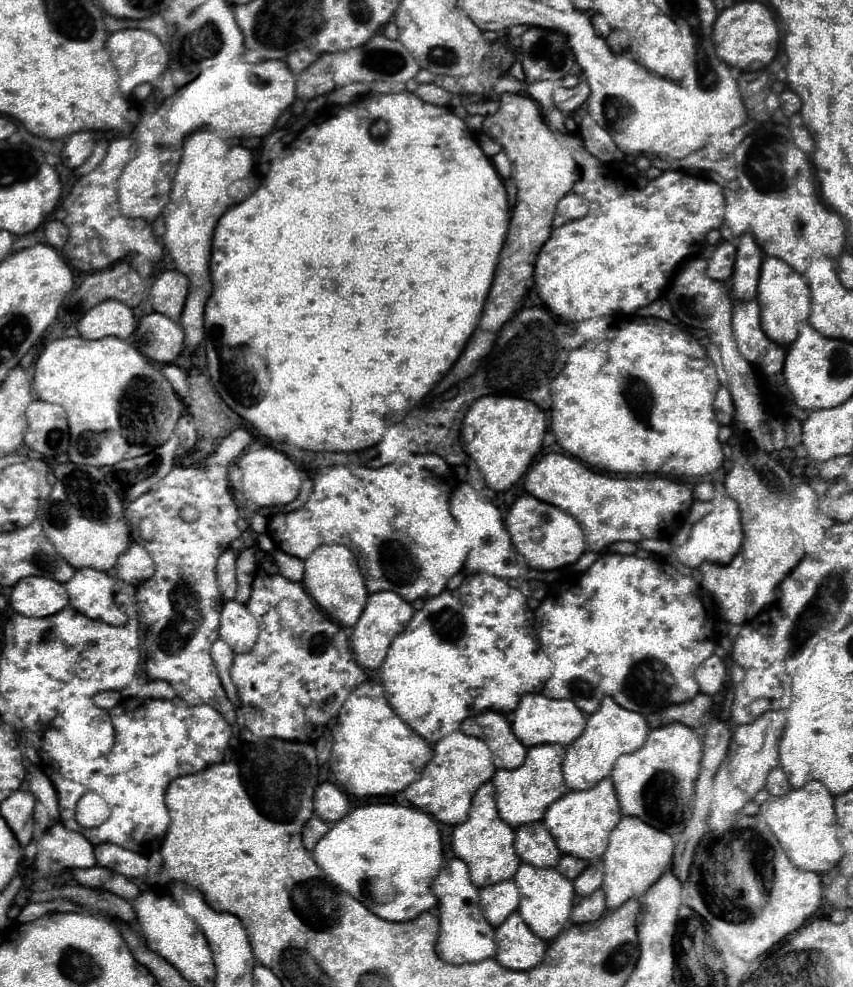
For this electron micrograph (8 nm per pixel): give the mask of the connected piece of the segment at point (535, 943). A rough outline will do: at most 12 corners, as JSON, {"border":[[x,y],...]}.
{"border":[[512,913],[496,929],[496,961],[524,971],[546,941]]}

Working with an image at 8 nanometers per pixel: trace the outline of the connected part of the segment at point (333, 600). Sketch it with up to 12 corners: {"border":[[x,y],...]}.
{"border":[[344,545],[304,561],[306,593],[336,621],[354,625],[368,591]]}

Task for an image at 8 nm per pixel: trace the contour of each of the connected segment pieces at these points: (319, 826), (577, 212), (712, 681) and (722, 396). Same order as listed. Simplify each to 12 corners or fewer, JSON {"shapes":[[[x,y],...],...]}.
{"shapes":[[[312,817],[302,831],[306,849],[328,831],[320,817]],[[574,191],[558,203],[558,215],[580,219],[588,201]],[[718,655],[698,669],[700,691],[716,695],[726,679],[726,665]],[[726,387],[718,389],[714,409],[722,425],[734,421],[734,403]]]}

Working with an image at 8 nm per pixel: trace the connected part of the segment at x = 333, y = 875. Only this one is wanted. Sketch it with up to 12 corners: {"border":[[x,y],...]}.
{"border":[[356,807],[312,855],[382,919],[436,905],[436,821]]}

